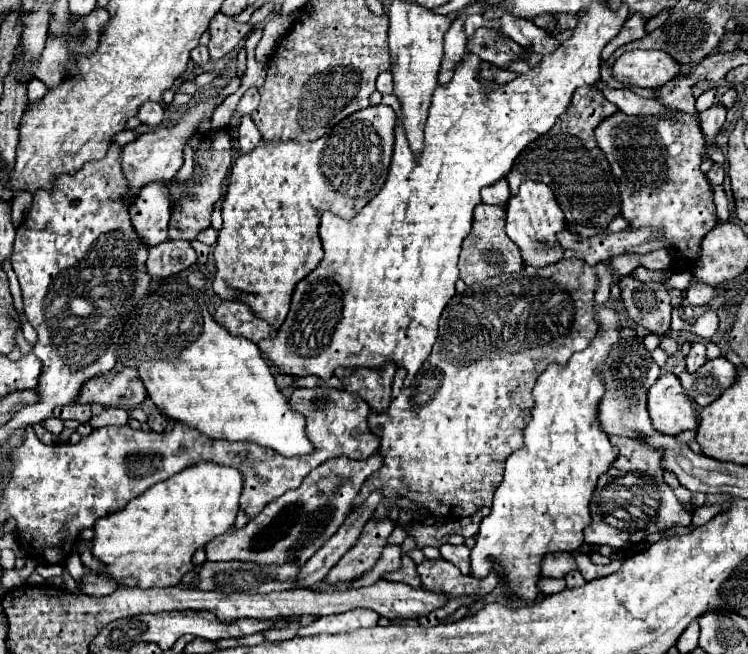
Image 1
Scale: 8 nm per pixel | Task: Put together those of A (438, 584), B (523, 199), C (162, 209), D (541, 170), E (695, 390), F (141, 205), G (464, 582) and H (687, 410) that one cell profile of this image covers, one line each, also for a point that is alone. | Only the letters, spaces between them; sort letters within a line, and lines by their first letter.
A G
B
C F
D
E
H

